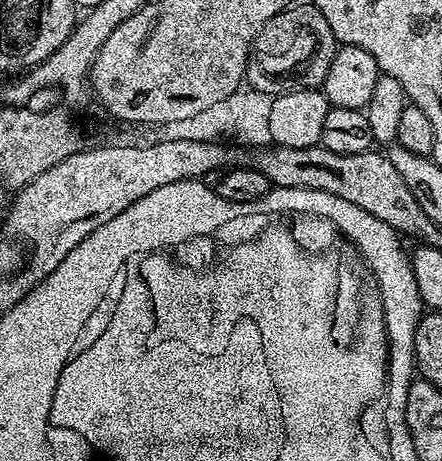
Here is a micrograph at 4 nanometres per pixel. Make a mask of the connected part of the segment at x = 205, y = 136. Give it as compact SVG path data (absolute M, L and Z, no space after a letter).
M241 87L232 92L226 99L198 111L187 119L174 120L162 127L162 137L165 141L208 142L215 141L222 135L238 135L255 147L269 146L273 140L270 135L271 96L258 92L251 87Z

